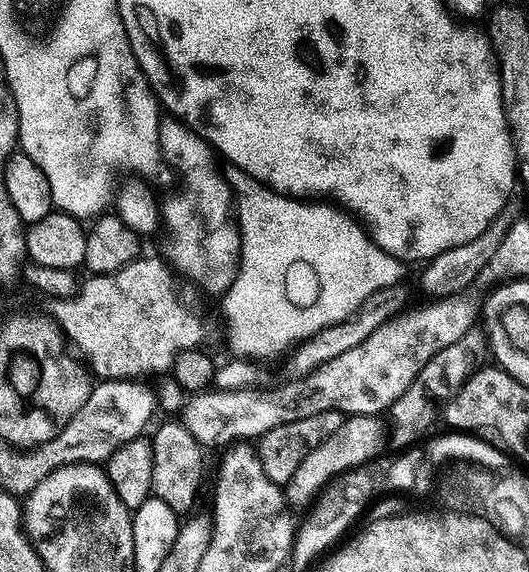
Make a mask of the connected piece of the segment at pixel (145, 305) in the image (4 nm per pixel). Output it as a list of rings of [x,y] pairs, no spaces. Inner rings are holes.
[[[139,256],[114,274],[95,274],[87,277],[85,286],[83,283],[77,291],[78,318],[72,319],[66,330],[74,337],[75,344],[86,353],[85,361],[99,379],[136,380],[142,376],[140,374],[152,372],[161,375],[173,367],[180,352],[203,345],[201,320],[178,299],[178,294],[174,291],[174,280],[170,276],[171,269],[161,257],[158,258]]]

